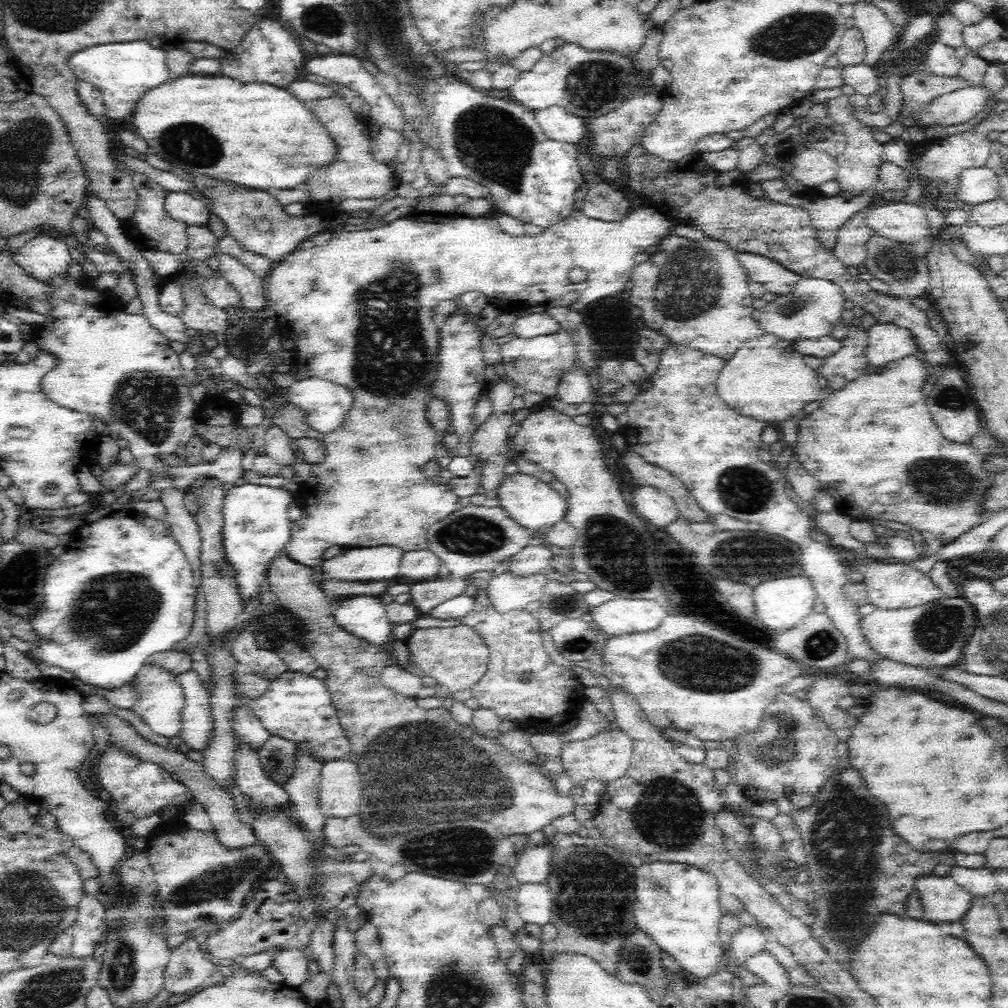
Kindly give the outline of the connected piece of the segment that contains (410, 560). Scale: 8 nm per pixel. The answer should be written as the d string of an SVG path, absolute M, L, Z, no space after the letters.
M431 550L410 551L402 558L399 578L406 578L410 584L433 582L441 576L441 568L441 559L438 559Z

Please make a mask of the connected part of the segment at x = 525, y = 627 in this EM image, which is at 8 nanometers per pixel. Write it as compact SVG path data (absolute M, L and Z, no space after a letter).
M498 572L476 573L471 577L474 585L480 589L480 596L475 598L473 610L461 621L461 624L472 628L484 640L488 646L488 664L484 676L470 689L472 698L478 701L480 709L490 709L503 720L517 721L523 725L528 722L544 722L544 724L556 724L562 726L564 723L576 718L577 713L586 702L583 691L587 682L577 681L574 672L562 666L562 663L554 663L550 660L546 649L544 649L539 621L535 614L527 611L516 610L514 612L500 614L492 607L487 596L488 582Z

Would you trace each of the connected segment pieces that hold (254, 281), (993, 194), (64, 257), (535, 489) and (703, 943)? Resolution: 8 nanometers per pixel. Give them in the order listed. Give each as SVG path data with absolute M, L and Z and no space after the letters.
M216 251L214 257L218 261L218 272L239 292L242 307L260 310L266 306L266 280L258 279L252 270L230 254Z
M987 167L966 169L961 174L955 200L966 202L967 208L999 198L1001 186L998 177Z
M39 235L25 242L13 254L14 262L30 277L46 283L68 273L73 262L70 248L49 235Z
M518 473L513 477L506 476L496 491L498 494L497 499L500 502L499 505L508 513L508 516L535 536L546 534L567 514L565 498L556 493L542 480L532 477L532 475Z
M653 862L638 867L635 876L634 918L637 928L652 938L664 952L668 952L682 970L702 978L712 974L722 958L718 928L719 920L724 915L715 874L685 863Z

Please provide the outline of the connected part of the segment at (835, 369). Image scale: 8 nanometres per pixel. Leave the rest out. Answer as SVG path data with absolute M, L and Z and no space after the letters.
M852 326L848 329L846 338L841 340L842 348L838 353L824 360L819 374L826 380L828 392L840 390L848 382L866 375L869 366L865 355L868 342L868 333L863 329Z

